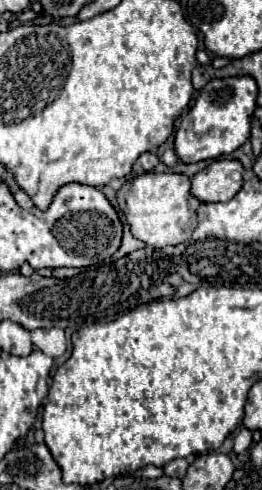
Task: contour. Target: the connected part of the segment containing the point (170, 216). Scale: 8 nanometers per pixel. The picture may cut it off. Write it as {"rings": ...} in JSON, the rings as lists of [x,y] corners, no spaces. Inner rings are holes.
{"rings":[[[149,171],[129,179],[117,193],[119,207],[131,227],[131,233],[151,247],[179,245],[191,239],[197,229],[199,199],[191,195],[191,181],[183,173],[157,173]]]}

